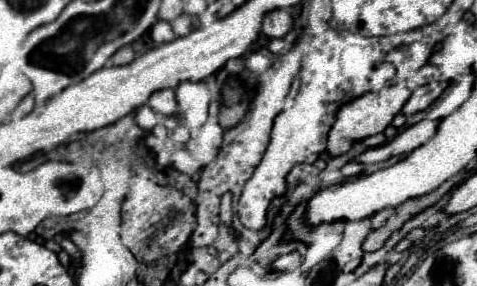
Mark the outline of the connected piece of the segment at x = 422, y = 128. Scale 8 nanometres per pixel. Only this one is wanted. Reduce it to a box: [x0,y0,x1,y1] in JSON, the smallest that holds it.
[355,121,439,165]

